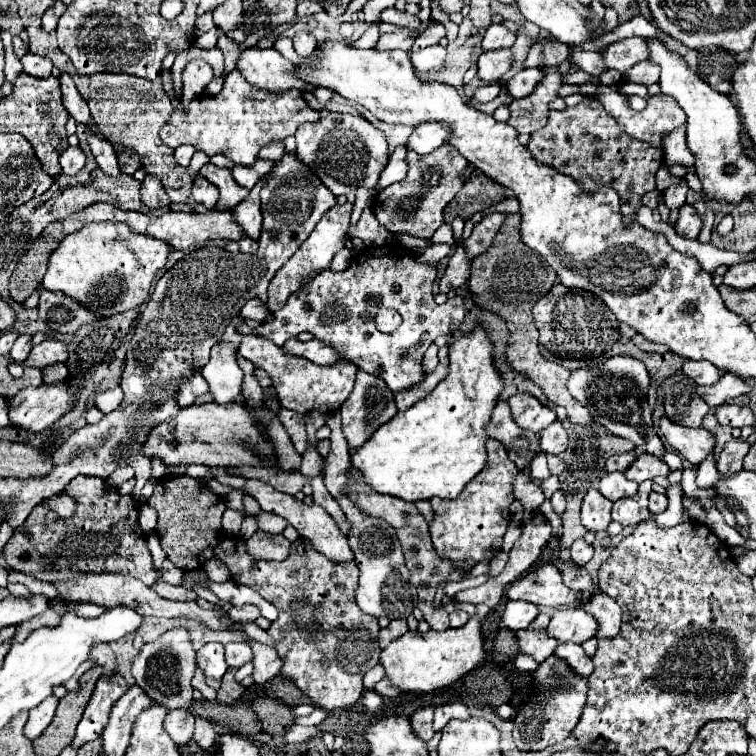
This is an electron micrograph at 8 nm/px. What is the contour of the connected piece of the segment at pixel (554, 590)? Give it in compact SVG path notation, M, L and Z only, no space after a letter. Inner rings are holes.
M542 565L508 587L508 599L528 601L544 607L562 607L574 603L580 593L562 583L562 573L554 565Z

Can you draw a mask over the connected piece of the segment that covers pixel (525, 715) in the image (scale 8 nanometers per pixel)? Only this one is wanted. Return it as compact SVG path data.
M554 655L548 657L544 663L540 663L540 667L534 673L534 683L538 685L538 689L530 699L542 699L542 701L524 703L514 717L512 737L518 751L540 751L550 745L562 743L576 727L582 715L582 707L586 703L588 681L578 677L576 673L570 673L568 665Z

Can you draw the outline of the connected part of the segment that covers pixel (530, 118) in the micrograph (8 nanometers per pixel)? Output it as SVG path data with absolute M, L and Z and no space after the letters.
M554 71L546 73L546 77L532 95L528 95L526 99L514 99L510 103L512 115L508 125L512 125L518 133L534 133L542 129L542 125L546 125L550 111L548 103L558 97L560 87L562 87L560 75Z

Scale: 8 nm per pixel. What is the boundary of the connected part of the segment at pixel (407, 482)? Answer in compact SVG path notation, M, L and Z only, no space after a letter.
M478 327L478 329L474 329L474 333L464 335L462 339L454 341L454 343L450 345L450 355L448 355L448 357L450 357L450 373L448 373L448 377L446 377L444 381L438 383L436 389L432 389L424 399L416 401L416 403L414 403L410 409L406 409L404 413L398 411L388 423L384 423L378 431L374 431L362 447L350 449L352 465L362 473L364 481L366 481L376 493L392 495L392 497L398 497L398 499L404 499L404 501L412 501L412 503L414 503L414 501L420 501L420 499L432 499L432 497L454 499L454 497L458 497L458 493L466 487L466 483L470 483L470 481L484 469L484 465L486 465L486 447L484 447L484 443L486 443L486 439L488 439L488 435L486 435L486 425L488 425L490 415L492 415L492 409L494 409L494 405L498 403L498 397L500 397L500 393L502 393L502 377L500 377L498 371L494 369L494 361L492 361L492 343L490 343L486 331L484 331L482 327Z

